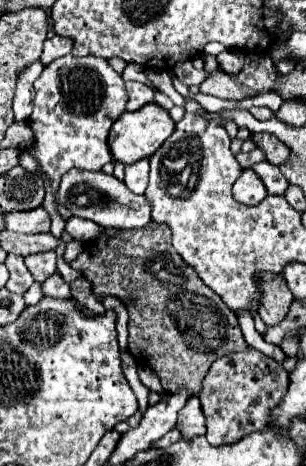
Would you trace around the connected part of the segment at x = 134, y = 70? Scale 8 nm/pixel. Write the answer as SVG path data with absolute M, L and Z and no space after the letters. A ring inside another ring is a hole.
M134 62L126 64L126 68L124 68L124 72L122 72L122 78L124 78L124 80L138 80L138 82L142 82L154 88L150 80L146 78L146 74L140 70L140 64L134 64Z

